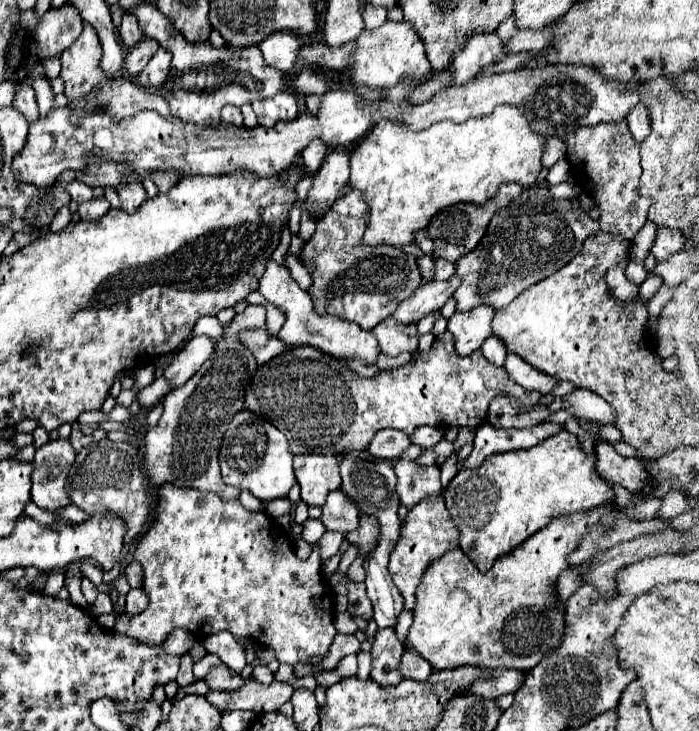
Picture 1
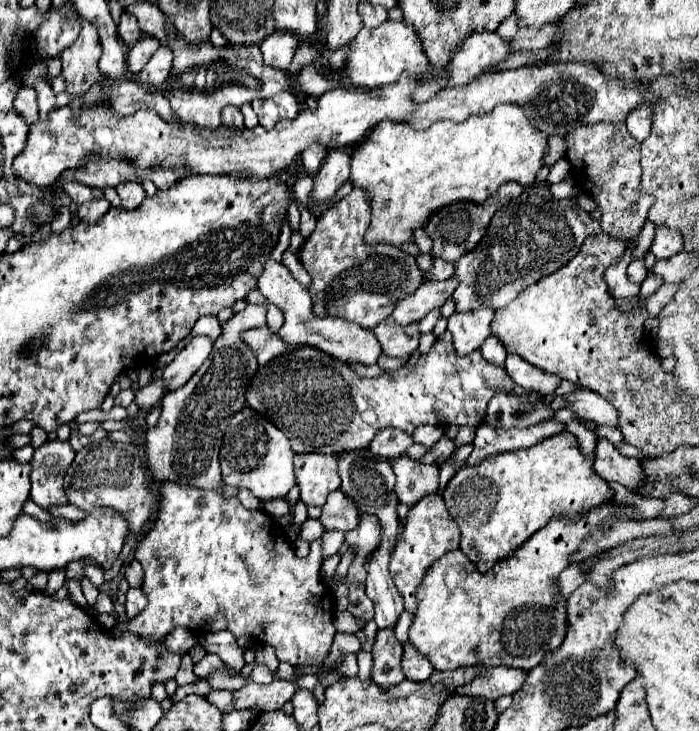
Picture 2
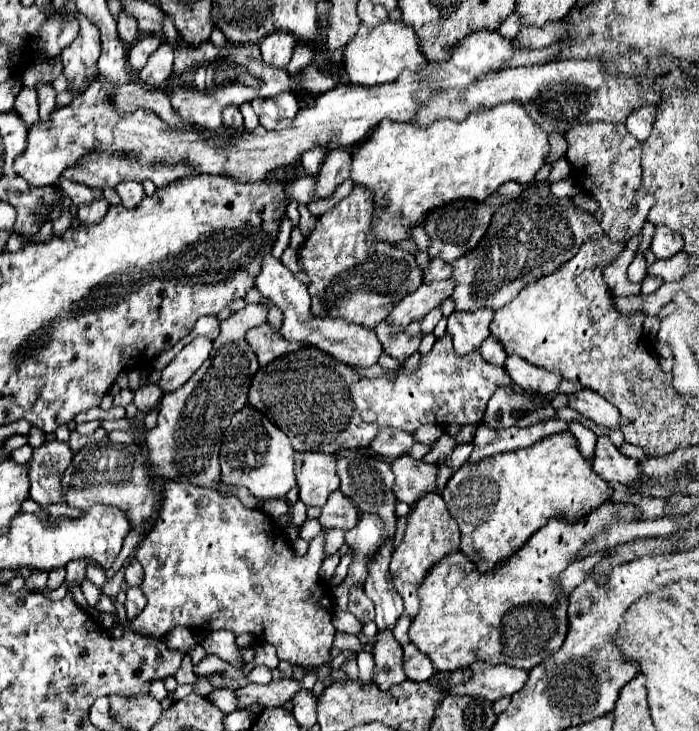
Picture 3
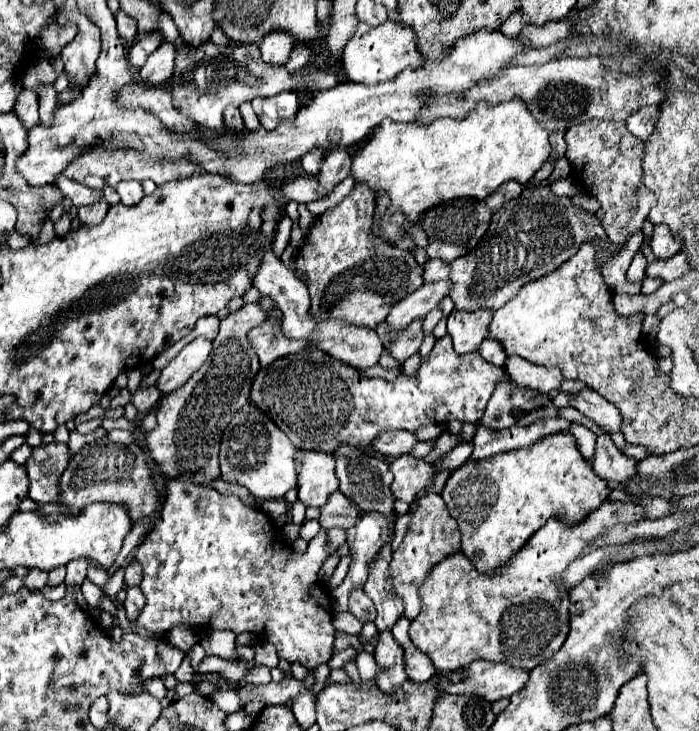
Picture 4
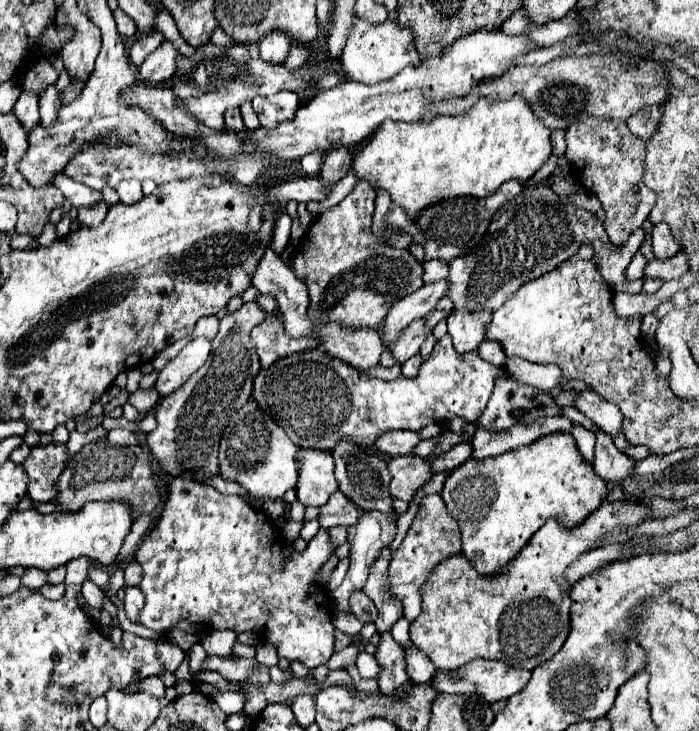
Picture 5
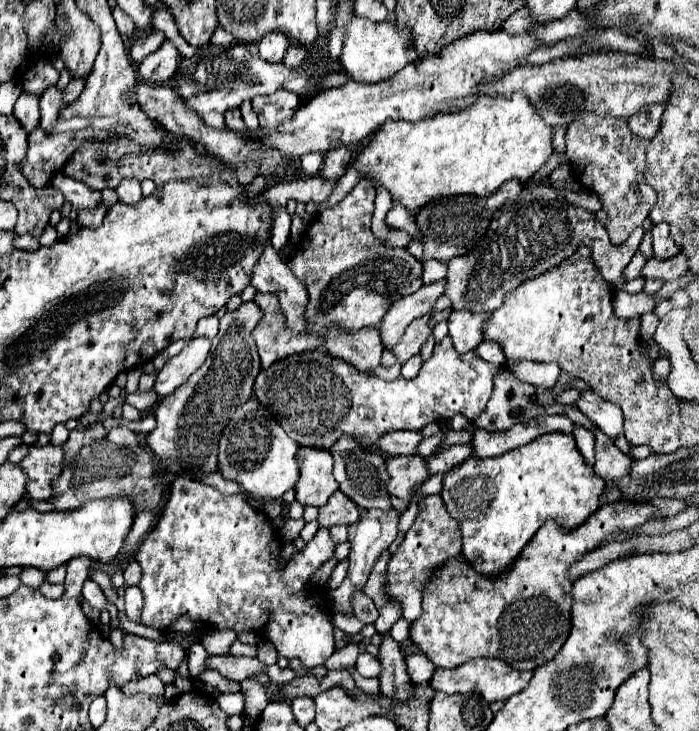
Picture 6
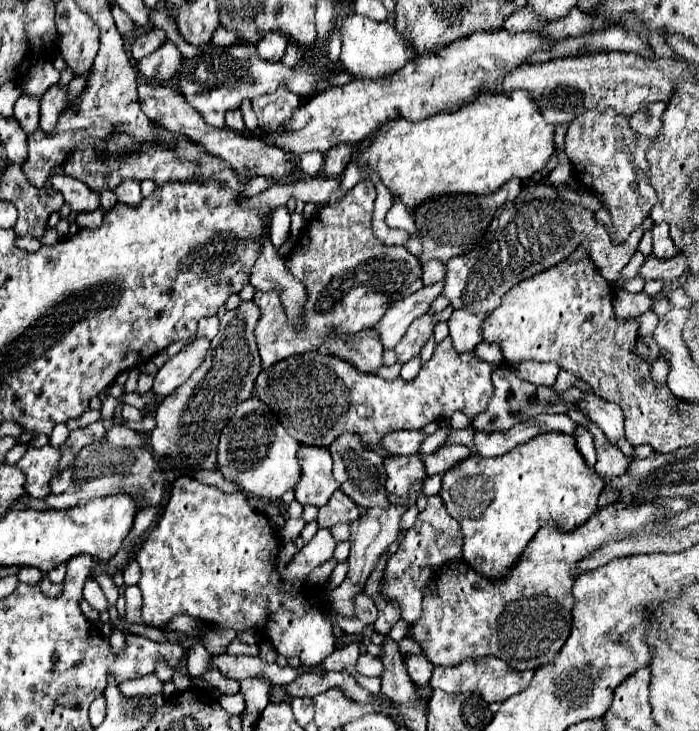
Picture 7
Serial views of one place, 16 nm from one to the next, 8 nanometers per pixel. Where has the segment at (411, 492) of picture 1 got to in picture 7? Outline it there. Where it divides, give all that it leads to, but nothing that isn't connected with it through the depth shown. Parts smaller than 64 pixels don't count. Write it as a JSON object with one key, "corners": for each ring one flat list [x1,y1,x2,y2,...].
{"corners":[[418,454,414,456,390,456,384,460,388,482,386,488,390,494,398,498,406,498,408,490,416,482,424,482,428,478,426,466]]}

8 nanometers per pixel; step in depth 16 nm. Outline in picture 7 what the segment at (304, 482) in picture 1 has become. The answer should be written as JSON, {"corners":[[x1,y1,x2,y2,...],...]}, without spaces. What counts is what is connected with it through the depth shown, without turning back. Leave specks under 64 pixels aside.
{"corners":[[300,446,300,482,296,484,296,500,300,504,324,506,328,498,338,490,338,482,332,476,332,456,326,448]]}

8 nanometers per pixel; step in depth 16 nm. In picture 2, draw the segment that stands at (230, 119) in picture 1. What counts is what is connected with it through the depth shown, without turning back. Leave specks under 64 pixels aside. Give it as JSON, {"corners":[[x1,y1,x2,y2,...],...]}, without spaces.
{"corners":[[226,106,226,108,222,110,222,124,242,128,244,124,242,124,242,114,240,114,240,110,238,110,236,106]]}

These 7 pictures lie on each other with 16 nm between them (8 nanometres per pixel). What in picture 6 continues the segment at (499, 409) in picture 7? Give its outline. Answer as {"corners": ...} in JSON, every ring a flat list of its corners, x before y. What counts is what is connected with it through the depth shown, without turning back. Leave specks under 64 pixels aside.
{"corners":[[502,366,500,374,494,378,494,390,486,410,474,420,474,426,484,428,488,432,496,432,496,430,508,430,514,424,524,424,536,416,554,416,562,412,564,412,564,406,556,402,556,396,550,390,524,384,516,380,514,374,506,366]]}

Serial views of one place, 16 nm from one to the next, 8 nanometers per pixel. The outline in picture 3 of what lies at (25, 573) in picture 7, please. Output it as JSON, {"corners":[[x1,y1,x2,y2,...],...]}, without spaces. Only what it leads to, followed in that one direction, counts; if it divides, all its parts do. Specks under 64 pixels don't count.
{"corners":[[34,570,34,574,30,578,26,578,26,588,28,590,44,590,46,582,48,582,48,574]]}

